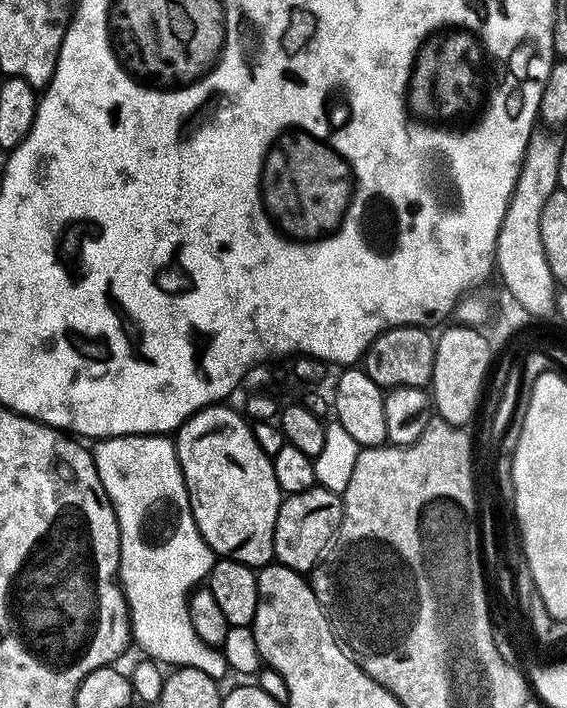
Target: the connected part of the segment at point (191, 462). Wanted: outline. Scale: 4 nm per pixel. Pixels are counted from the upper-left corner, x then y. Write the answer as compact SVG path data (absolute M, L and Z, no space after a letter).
M244 424L205 436L185 426L178 433L178 451L186 462L196 521L213 552L248 568L269 567L276 560L276 527L286 496L280 491L273 457L264 453L255 434Z

